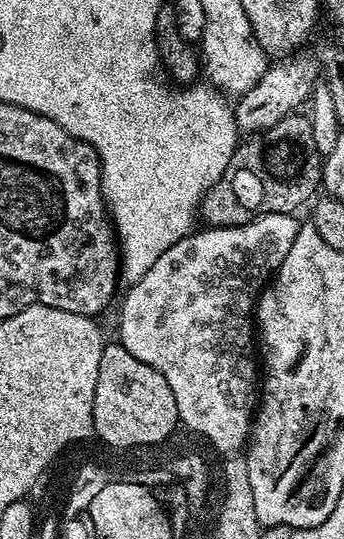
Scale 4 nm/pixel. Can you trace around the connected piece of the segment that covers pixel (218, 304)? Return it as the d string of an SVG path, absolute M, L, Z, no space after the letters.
M273 213L236 227L196 230L165 249L150 269L128 286L131 288L123 304L122 299L118 304L118 342L129 349L137 361L153 365L153 369L169 381L169 389L173 389L173 397L177 401L180 424L196 431L201 438L208 439L217 450L229 451L225 453L238 452L248 442L253 426L251 398L257 395L257 347L253 342L253 316L265 284L274 276L281 261L285 261L293 245L293 237L297 237L300 220L295 218L294 214Z

